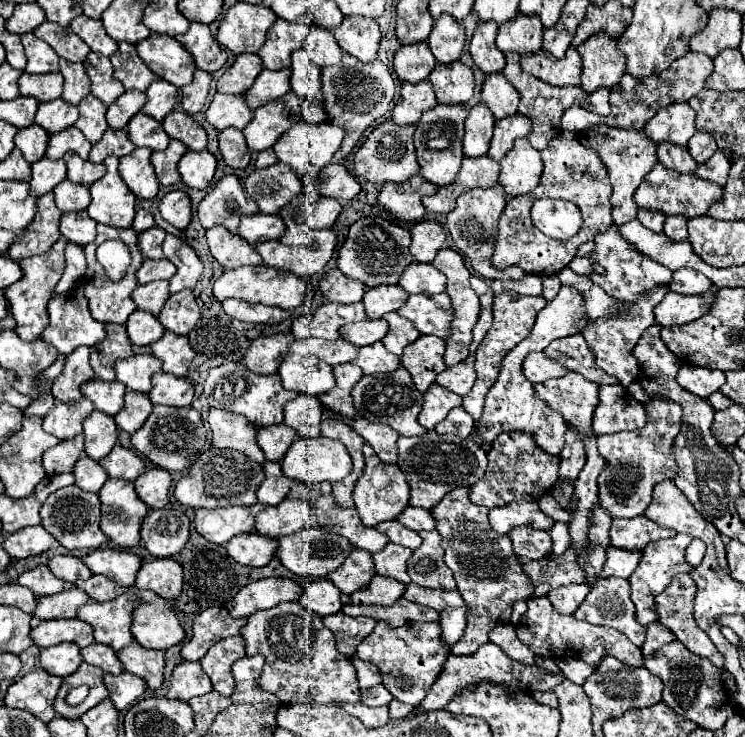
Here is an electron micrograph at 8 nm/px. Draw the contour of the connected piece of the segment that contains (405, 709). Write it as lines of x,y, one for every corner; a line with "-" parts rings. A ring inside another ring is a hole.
393,699
391,703
389,703
389,717
391,719
403,719
409,711
411,711
413,707
409,707
409,705
403,705
401,701
397,701
397,699

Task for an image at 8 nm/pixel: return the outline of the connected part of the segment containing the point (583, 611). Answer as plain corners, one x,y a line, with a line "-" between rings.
617,577
599,579
575,611
577,619
621,631
637,647
645,643
645,627
635,621
635,605
629,599
629,581

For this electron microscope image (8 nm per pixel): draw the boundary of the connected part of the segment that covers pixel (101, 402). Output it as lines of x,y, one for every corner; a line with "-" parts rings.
93,379
81,385
81,393
93,401
97,411
103,411
107,415
119,413
123,407
123,395
125,395
125,385
119,381
101,381

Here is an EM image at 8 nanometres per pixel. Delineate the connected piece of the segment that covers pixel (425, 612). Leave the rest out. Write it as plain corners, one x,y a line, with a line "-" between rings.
401,597
395,605
391,607
373,607
373,605
343,605
343,613
349,617
371,617
375,621
385,621
391,627
403,627
407,623
431,623
439,621
439,613
435,609
423,607
419,603
407,601

